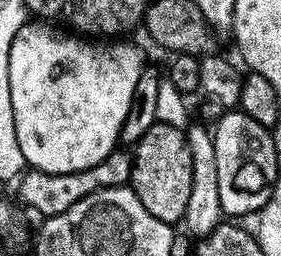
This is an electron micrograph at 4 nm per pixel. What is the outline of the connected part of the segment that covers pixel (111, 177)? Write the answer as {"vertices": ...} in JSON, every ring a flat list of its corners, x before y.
{"vertices":[[116,148,104,160,100,160,100,164,92,164,92,168,84,168,80,172,64,172,63,174,53,174,52,172,44,172,33,168,27,169,25,173,17,179,18,194,22,197,21,205,27,206,30,210,42,214,46,218,51,218,57,214,68,212,68,208,72,208,72,204,76,204,80,200,84,200,84,196,88,196,97,190,104,188,112,188,113,186,124,186,130,181,130,173,132,172,132,164,134,159,129,149]]}

